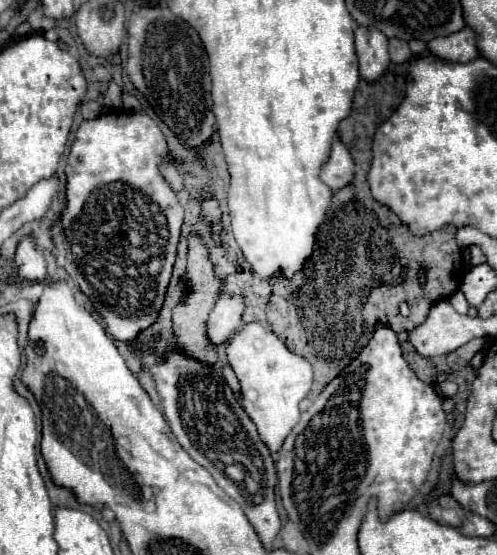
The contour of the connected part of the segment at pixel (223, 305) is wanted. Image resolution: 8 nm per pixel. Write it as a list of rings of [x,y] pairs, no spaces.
[[[223,293],[215,303],[207,321],[209,339],[215,345],[221,345],[223,341],[227,341],[231,333],[239,327],[243,313],[245,313],[245,297]]]

